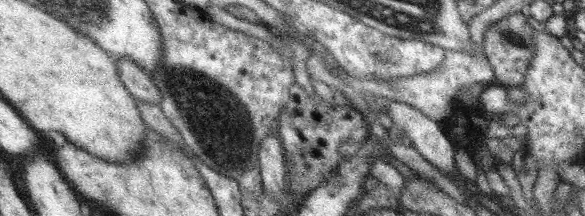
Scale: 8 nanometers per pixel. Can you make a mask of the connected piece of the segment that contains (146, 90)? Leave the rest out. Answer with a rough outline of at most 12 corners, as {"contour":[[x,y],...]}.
{"contour":[[116,59],[123,83],[137,99],[161,105],[163,96],[137,61]]}

